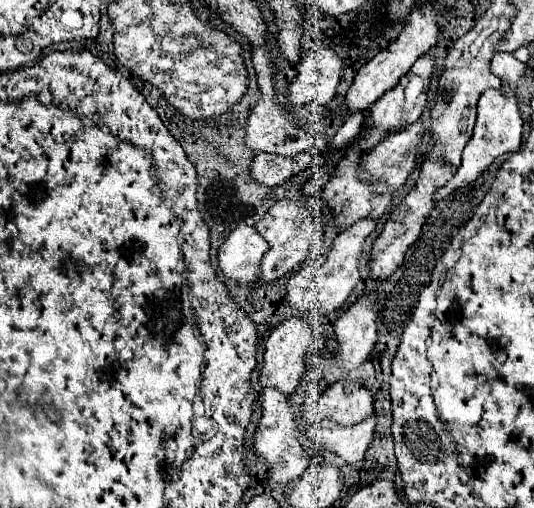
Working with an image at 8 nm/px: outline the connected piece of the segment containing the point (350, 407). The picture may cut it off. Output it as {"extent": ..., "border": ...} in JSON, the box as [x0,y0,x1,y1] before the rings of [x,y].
{"extent":[310,379,374,425],"border":[[[352,379],[330,385],[318,401],[310,405],[310,413],[316,421],[332,419],[340,425],[356,425],[374,413],[370,391],[356,389]]]}

